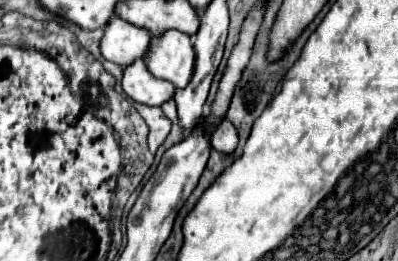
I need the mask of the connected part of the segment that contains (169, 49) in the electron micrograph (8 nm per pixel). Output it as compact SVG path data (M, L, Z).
M168 29L152 37L144 61L154 77L166 79L174 87L186 87L194 69L190 37L178 29Z

